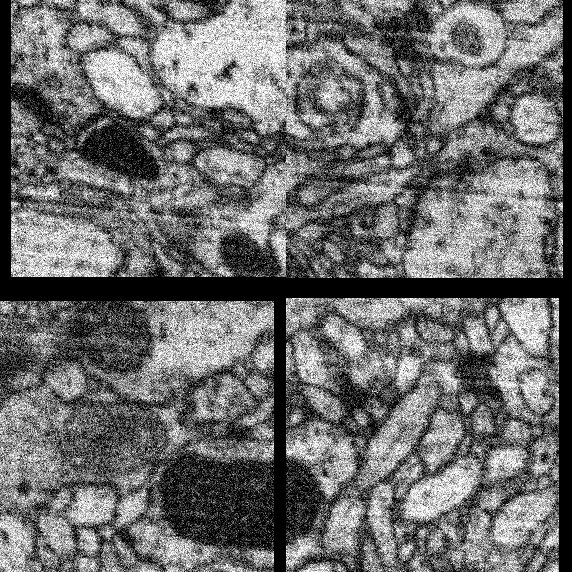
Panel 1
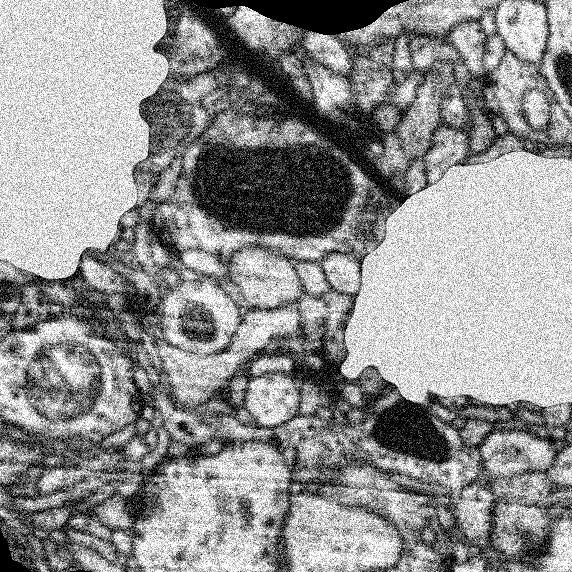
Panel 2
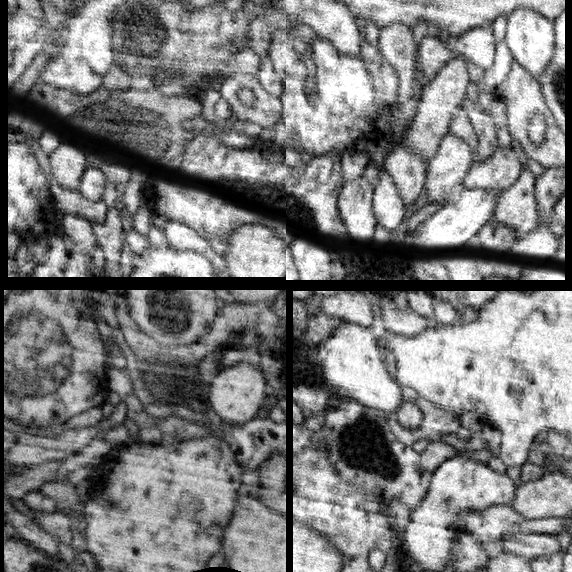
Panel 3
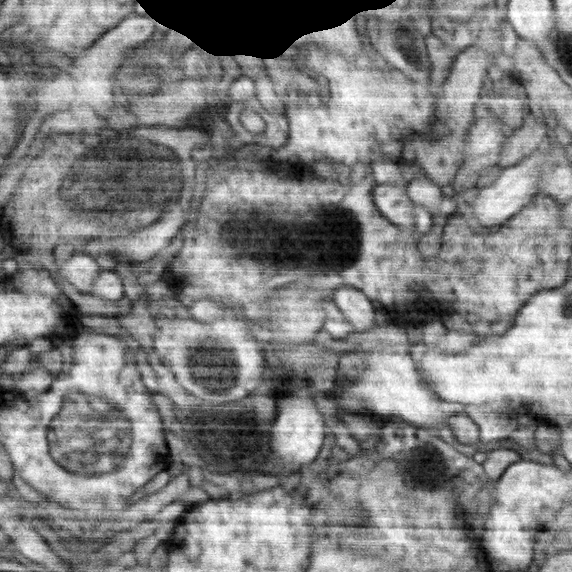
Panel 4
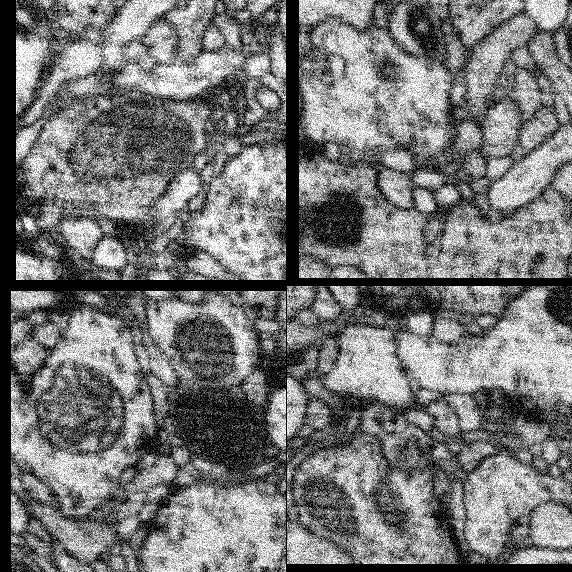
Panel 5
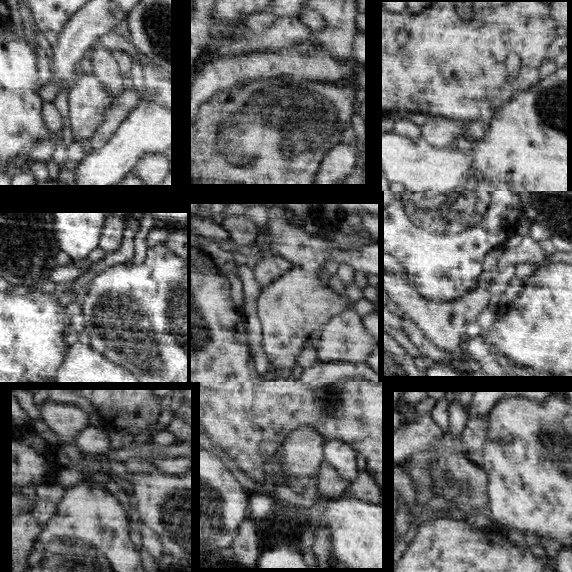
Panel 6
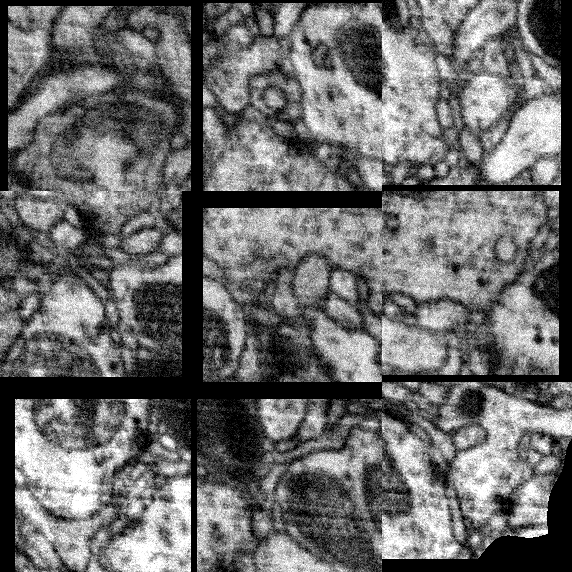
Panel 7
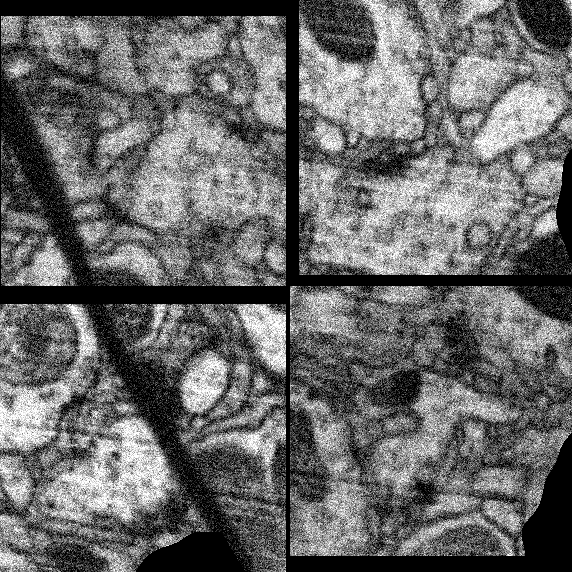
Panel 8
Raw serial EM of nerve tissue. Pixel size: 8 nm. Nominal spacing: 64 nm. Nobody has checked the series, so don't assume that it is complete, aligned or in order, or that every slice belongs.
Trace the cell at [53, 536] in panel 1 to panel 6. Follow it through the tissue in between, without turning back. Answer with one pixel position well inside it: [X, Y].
[66, 420]

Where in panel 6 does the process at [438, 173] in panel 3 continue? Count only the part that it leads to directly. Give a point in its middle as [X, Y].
[88, 101]

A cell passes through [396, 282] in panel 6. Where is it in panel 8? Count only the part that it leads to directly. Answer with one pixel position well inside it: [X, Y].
[19, 486]

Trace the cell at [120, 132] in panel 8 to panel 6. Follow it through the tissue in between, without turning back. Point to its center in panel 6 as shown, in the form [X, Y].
[339, 164]

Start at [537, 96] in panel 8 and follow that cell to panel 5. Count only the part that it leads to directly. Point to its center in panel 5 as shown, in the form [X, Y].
[527, 181]

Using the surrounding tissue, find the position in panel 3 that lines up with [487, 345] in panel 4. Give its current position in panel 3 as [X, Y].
[447, 334]

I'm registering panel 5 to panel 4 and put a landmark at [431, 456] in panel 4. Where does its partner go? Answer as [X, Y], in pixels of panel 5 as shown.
[408, 443]

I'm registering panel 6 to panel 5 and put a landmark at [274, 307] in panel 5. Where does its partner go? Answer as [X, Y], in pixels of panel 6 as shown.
[263, 470]

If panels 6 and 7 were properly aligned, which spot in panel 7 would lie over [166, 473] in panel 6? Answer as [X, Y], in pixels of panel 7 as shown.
[145, 269]

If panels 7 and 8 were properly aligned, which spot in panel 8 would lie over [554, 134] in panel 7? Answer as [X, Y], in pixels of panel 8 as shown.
[535, 119]

